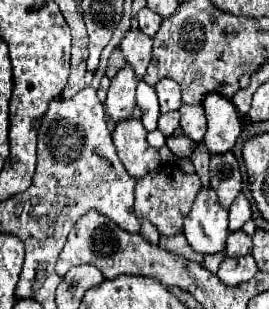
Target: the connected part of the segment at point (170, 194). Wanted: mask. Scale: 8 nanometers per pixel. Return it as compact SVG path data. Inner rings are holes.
M174 164L160 166L156 174L148 174L148 178L138 180L136 184L136 202L134 202L136 218L152 222L158 228L160 236L182 234L184 218L188 216L188 210L192 208L198 192L200 192L200 178L196 174L182 174Z

